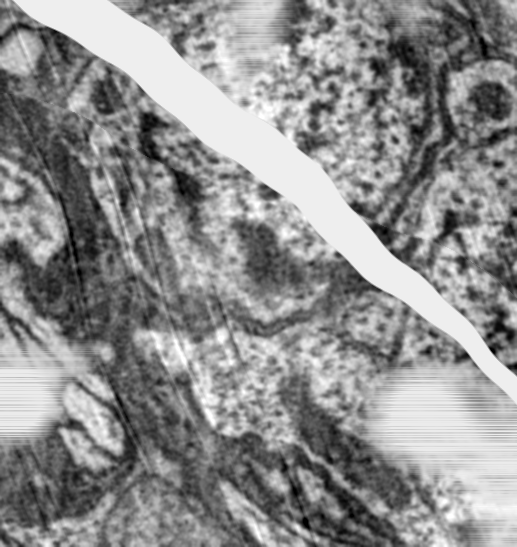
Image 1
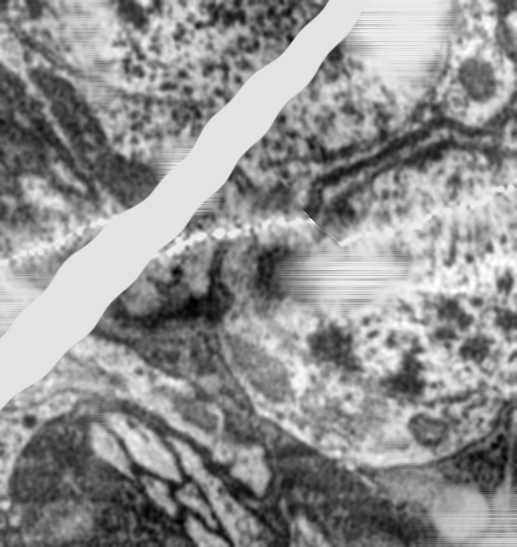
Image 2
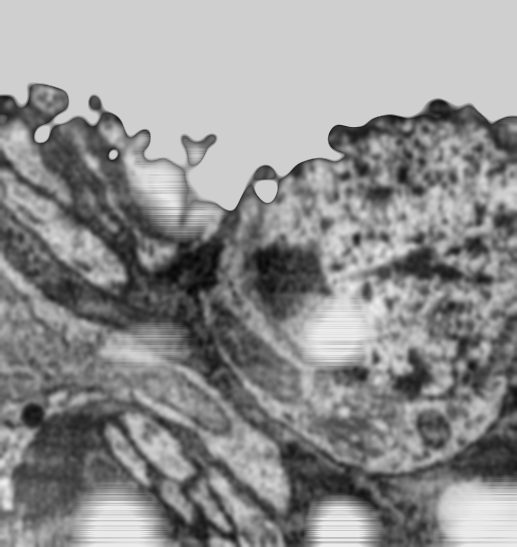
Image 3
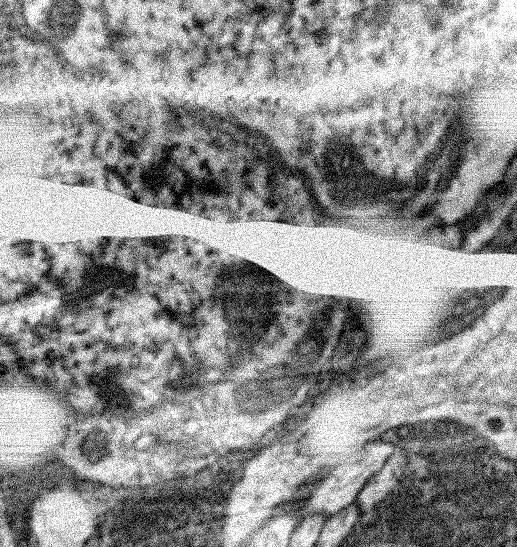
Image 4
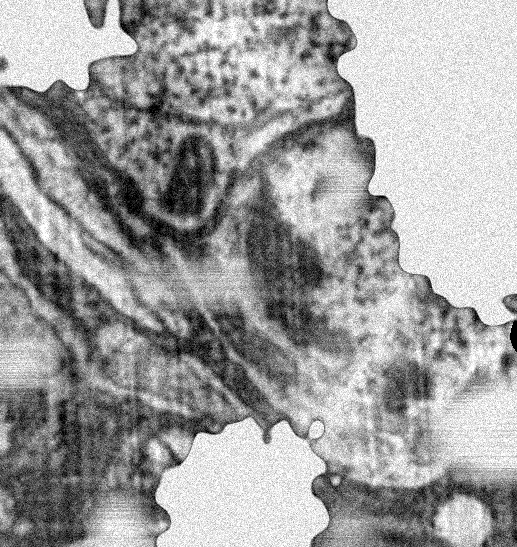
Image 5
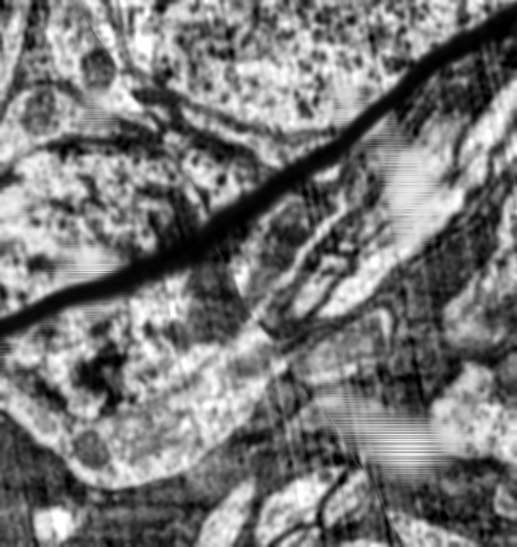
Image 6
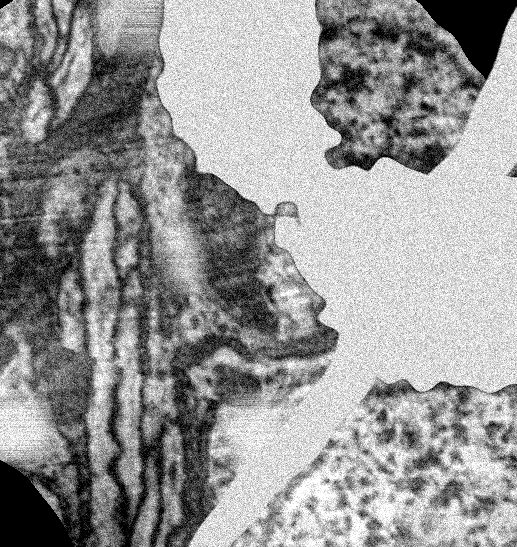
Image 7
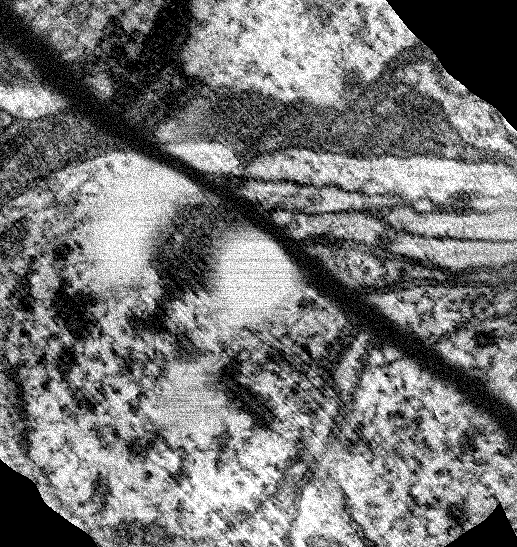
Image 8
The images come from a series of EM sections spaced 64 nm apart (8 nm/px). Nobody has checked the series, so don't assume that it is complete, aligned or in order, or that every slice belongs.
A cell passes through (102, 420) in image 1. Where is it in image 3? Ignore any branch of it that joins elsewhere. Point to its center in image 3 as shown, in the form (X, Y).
(158, 444)

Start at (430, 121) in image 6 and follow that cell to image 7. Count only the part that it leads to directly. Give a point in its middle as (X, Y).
(158, 396)

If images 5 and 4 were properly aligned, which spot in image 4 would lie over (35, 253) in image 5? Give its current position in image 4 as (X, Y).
(502, 248)

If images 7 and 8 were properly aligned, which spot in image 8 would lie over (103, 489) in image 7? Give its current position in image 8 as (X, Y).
(487, 179)

